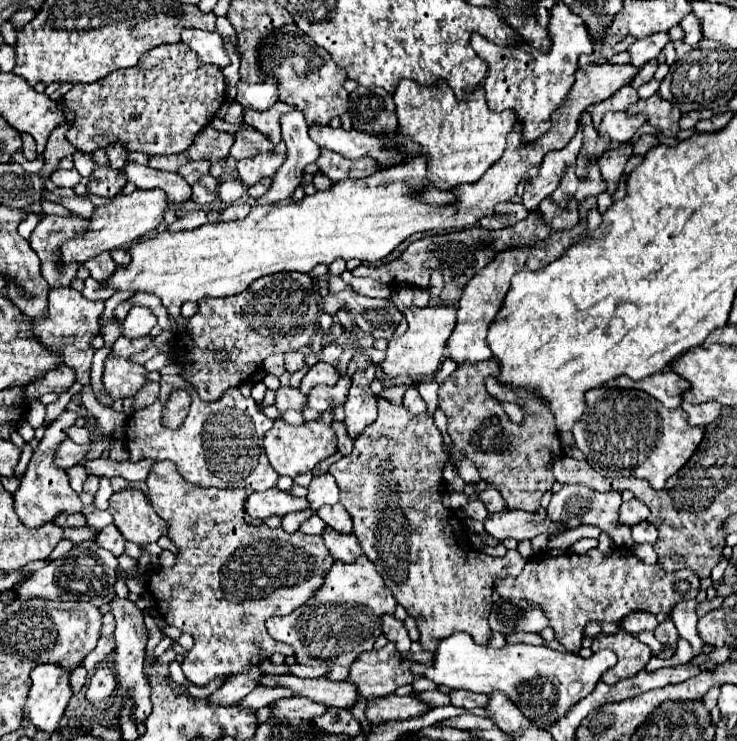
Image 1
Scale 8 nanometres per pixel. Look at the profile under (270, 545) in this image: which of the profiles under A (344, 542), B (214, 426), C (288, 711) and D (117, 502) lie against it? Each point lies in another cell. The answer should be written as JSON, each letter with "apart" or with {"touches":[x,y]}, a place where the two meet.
{"A":{"touches":[327,548]},"B":{"touches":[199,485]},"C":"apart","D":{"touches":[159,514]}}

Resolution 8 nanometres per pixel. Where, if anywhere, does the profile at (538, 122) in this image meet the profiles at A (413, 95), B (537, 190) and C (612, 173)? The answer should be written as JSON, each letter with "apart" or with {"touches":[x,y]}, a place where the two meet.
{"A":{"touches":[492,109]},"B":"apart","C":"apart"}

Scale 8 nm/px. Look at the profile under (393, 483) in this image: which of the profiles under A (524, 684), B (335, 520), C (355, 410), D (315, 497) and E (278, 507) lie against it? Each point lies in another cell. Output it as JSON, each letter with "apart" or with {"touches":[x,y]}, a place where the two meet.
{"A":{"touches":[462,632]},"B":{"touches":[349,515]},"C":{"touches":[365,427]},"D":{"touches":[336,484]},"E":"apart"}

